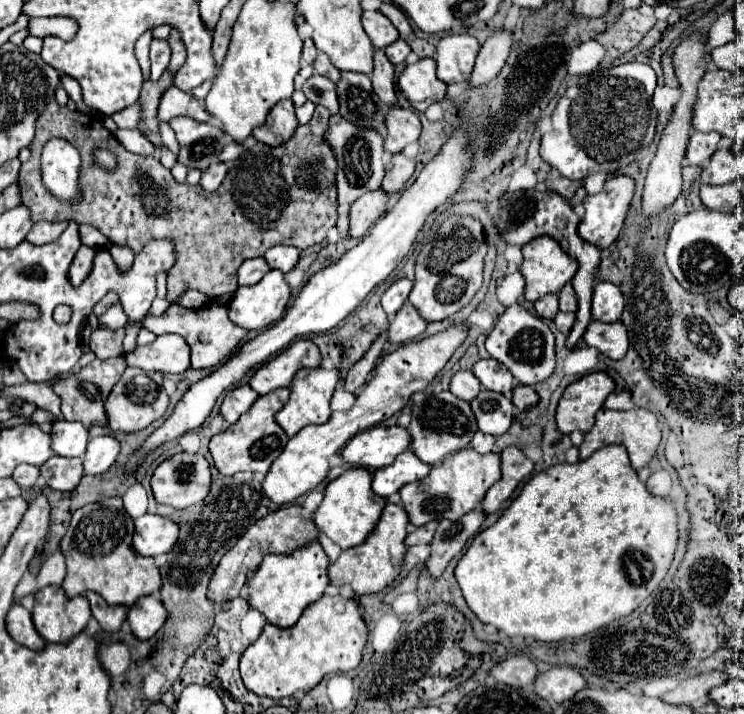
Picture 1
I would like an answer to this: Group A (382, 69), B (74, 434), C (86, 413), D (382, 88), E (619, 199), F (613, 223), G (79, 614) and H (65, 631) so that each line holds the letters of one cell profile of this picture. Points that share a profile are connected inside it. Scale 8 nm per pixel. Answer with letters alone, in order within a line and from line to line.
A D
B
C
E F
G H

